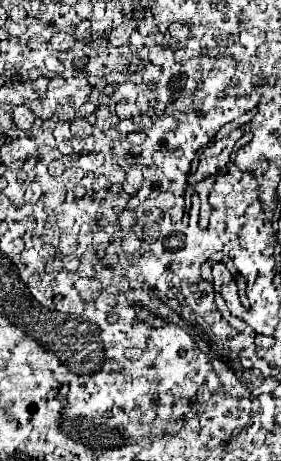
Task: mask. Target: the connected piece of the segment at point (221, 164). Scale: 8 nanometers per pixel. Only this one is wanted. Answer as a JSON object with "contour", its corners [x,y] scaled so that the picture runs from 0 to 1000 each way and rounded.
{"contour":[[[865,278],[833,282],[815,295],[740,312],[705,325],[680,354],[680,377],[690,384],[744,384],[801,364],[819,349],[819,336],[840,308],[872,289]]]}

